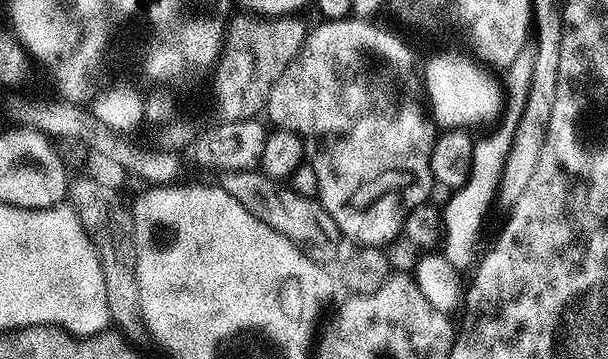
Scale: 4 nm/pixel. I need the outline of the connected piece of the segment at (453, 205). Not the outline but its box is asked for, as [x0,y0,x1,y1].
[442,61,529,271]

